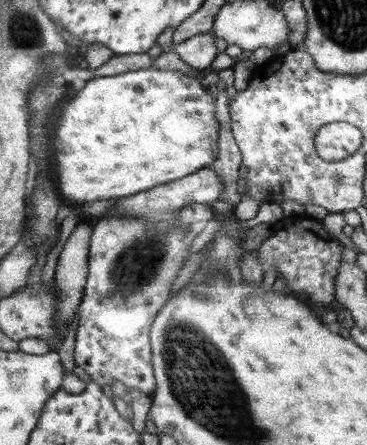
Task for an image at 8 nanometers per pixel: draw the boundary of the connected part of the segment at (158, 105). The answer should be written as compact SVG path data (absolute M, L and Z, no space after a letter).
M141 69L115 76L95 77L86 83L82 90L74 93L72 100L66 102L60 120L56 122L56 136L54 136L54 172L58 176L60 194L72 202L94 202L94 200L108 200L108 198L122 198L130 194L141 193L153 189L155 186L166 184L184 178L202 167L211 166L219 151L218 121L214 110L214 97L202 88L200 77L170 70Z

